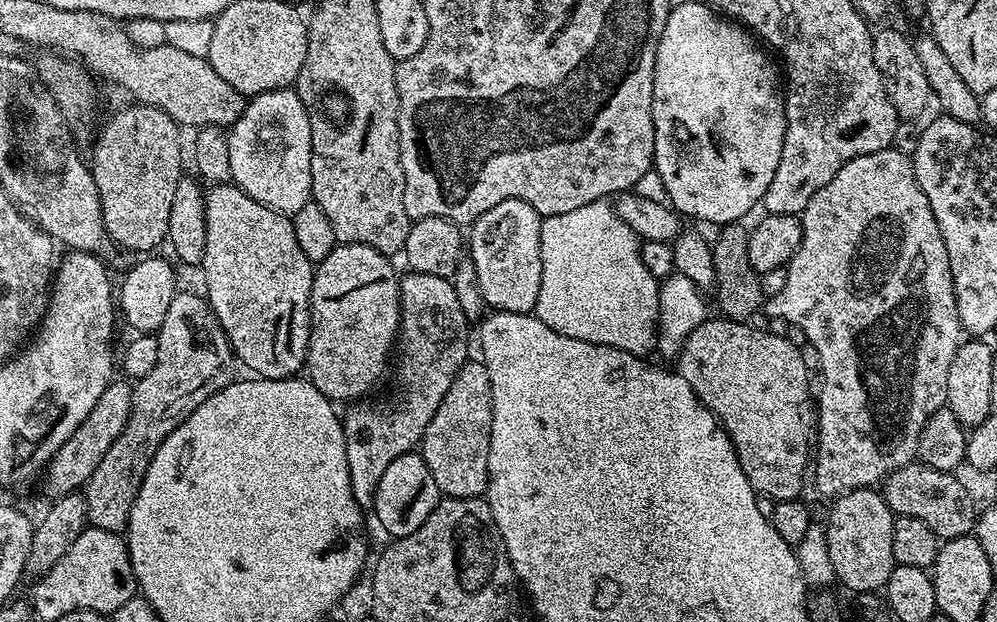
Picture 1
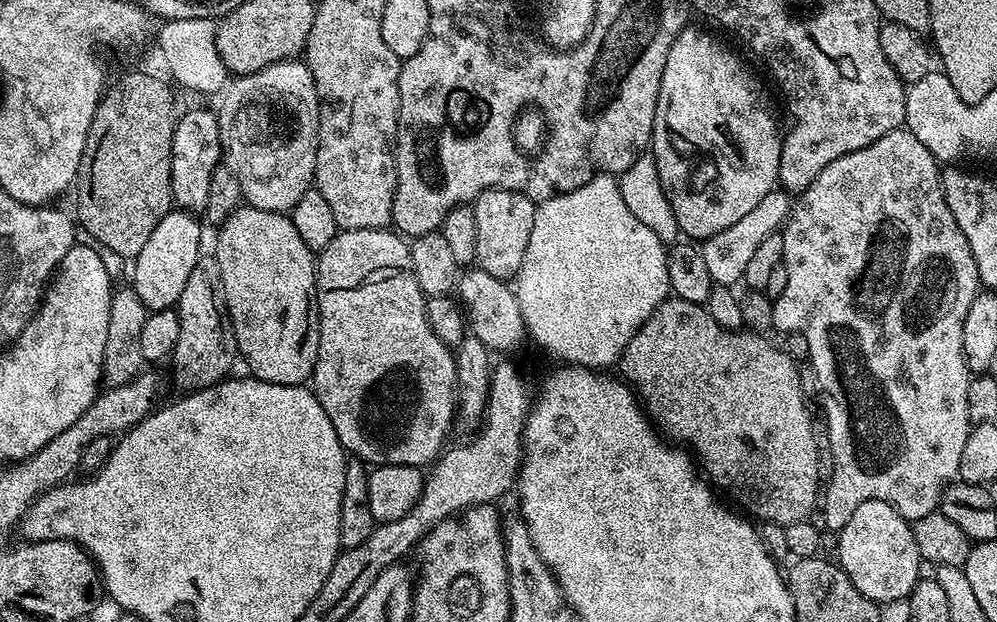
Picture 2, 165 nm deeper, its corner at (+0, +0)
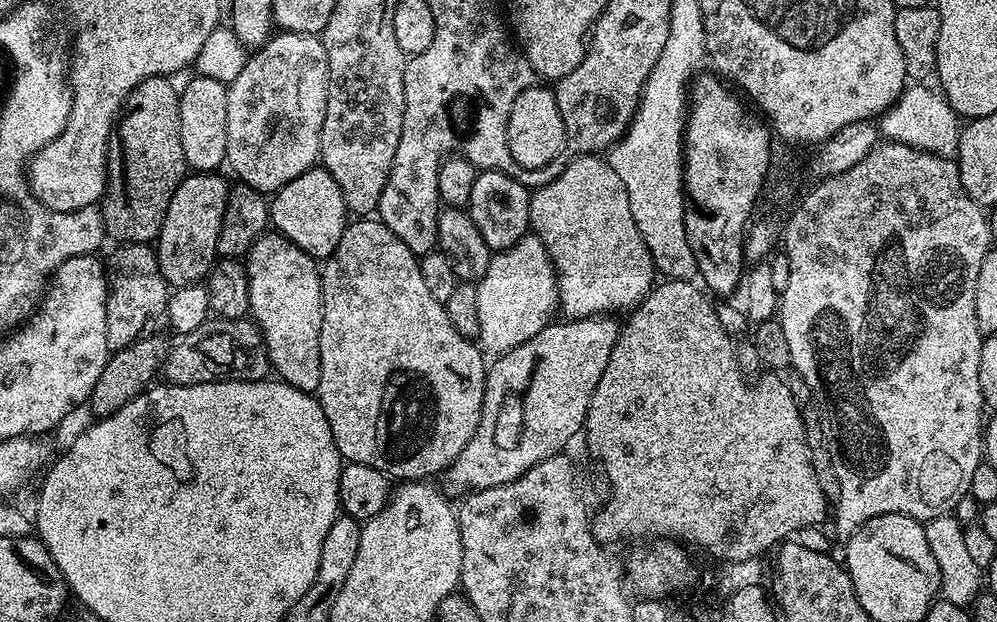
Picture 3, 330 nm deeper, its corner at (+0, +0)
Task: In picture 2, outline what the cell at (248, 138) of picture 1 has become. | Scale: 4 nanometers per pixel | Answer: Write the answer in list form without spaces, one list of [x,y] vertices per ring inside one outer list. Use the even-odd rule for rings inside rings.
[[[300,58],[283,60],[277,64],[266,66],[257,72],[251,72],[245,76],[237,76],[224,88],[222,98],[224,98],[224,101],[221,102],[220,108],[218,107],[222,160],[223,163],[228,165],[230,170],[234,170],[238,182],[242,182],[242,194],[245,201],[258,210],[270,210],[271,212],[283,212],[285,214],[291,213],[293,206],[298,202],[298,198],[302,198],[302,194],[306,194],[308,189],[313,187],[316,174],[316,147],[320,137],[320,99],[316,93],[314,78],[310,74],[307,63]]]

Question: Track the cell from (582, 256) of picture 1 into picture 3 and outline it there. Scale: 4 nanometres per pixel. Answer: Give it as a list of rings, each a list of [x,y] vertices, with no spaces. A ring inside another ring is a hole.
[[[576,154],[571,159],[564,169],[559,169],[558,175],[550,183],[531,193],[528,219],[531,231],[540,237],[556,268],[556,285],[560,291],[559,311],[565,312],[568,320],[627,313],[654,287],[658,273],[652,255],[646,242],[642,242],[642,234],[638,234],[638,226],[634,226],[626,186],[622,186],[622,178],[614,174],[607,159],[600,154]]]

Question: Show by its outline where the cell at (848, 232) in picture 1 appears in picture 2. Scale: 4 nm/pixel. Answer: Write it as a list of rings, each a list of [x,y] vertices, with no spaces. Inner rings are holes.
[[[903,127],[895,128],[890,134],[878,138],[870,146],[862,150],[854,150],[854,154],[846,154],[814,182],[805,192],[795,197],[788,213],[787,221],[782,229],[784,237],[784,259],[786,266],[786,290],[773,303],[773,329],[780,332],[797,332],[808,347],[808,356],[812,359],[812,368],[816,371],[816,380],[825,392],[824,416],[828,419],[828,448],[832,451],[832,477],[827,477],[826,487],[822,492],[822,508],[824,504],[824,524],[832,534],[838,534],[846,522],[850,522],[850,514],[862,506],[862,502],[877,500],[886,502],[898,510],[905,520],[911,522],[918,518],[926,518],[926,514],[937,511],[941,507],[944,489],[953,483],[959,474],[959,463],[962,450],[970,431],[968,419],[968,386],[970,373],[968,363],[962,350],[962,322],[966,322],[966,310],[974,302],[981,291],[978,266],[974,262],[974,250],[970,250],[970,242],[966,242],[966,234],[958,230],[958,222],[954,222],[954,214],[950,214],[950,206],[946,206],[946,198],[940,181],[941,165]]]

